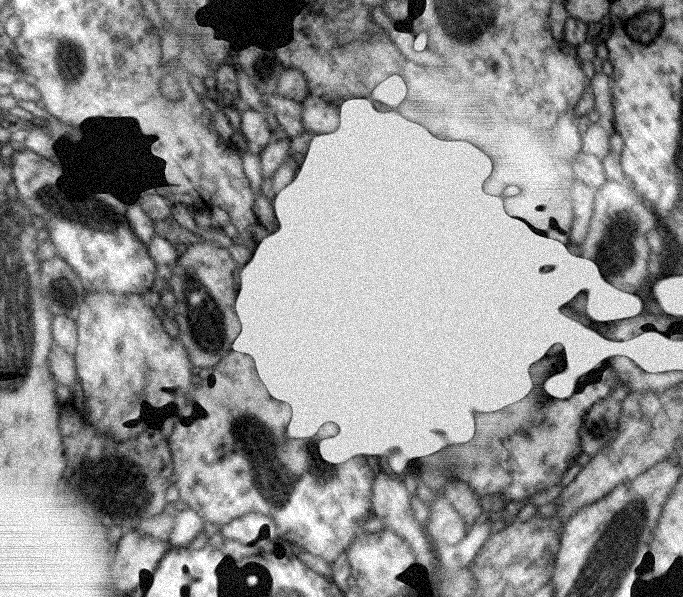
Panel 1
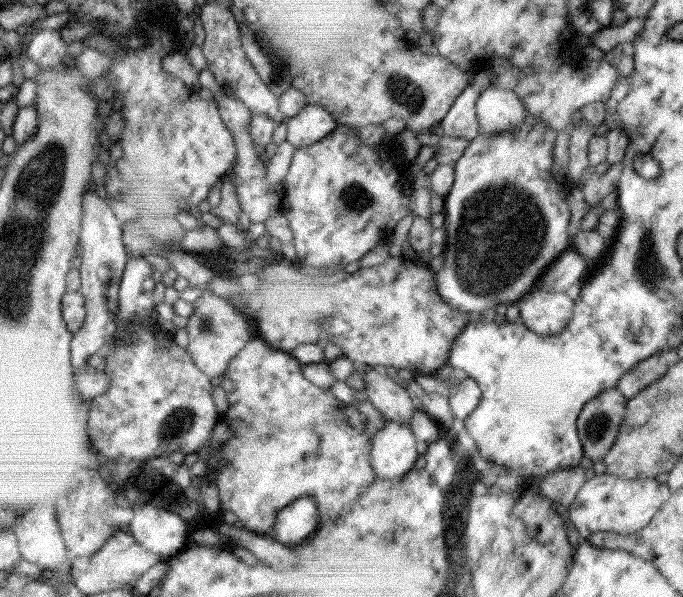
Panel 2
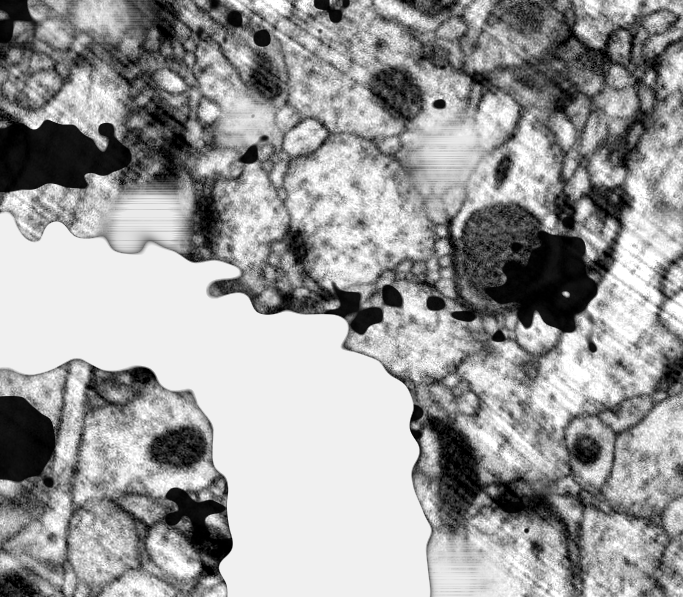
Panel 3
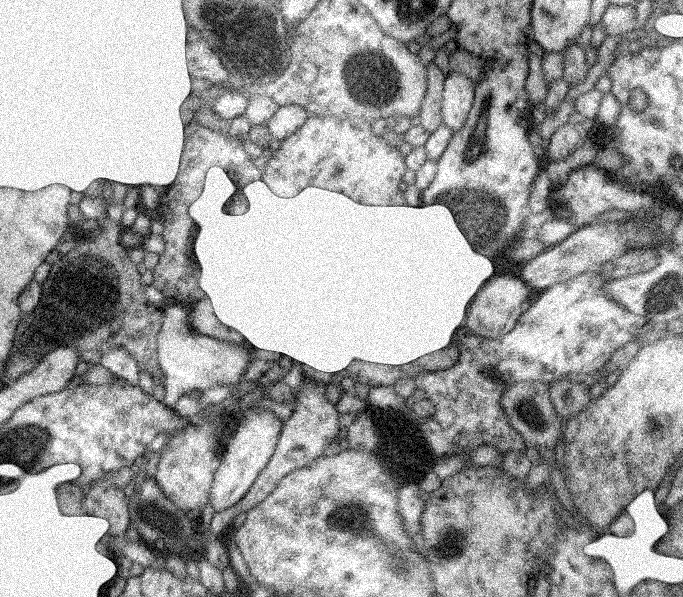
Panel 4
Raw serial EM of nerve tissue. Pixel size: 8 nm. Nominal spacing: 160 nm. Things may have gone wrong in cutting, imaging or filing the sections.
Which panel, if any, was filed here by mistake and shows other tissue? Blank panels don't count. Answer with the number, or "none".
none

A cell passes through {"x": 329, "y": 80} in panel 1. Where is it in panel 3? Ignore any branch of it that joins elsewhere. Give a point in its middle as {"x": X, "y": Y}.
{"x": 358, "y": 74}

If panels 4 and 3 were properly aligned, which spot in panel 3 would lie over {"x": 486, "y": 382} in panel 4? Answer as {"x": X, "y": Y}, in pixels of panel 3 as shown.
{"x": 536, "y": 385}

